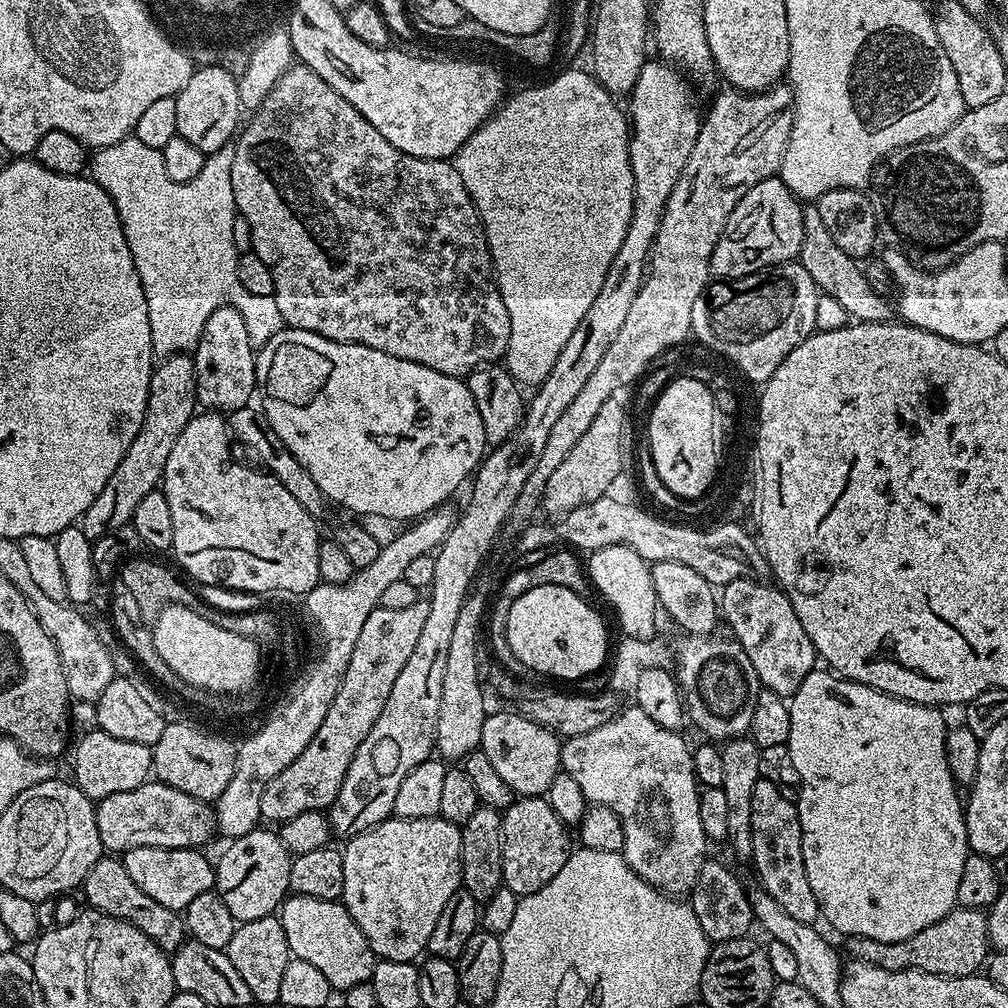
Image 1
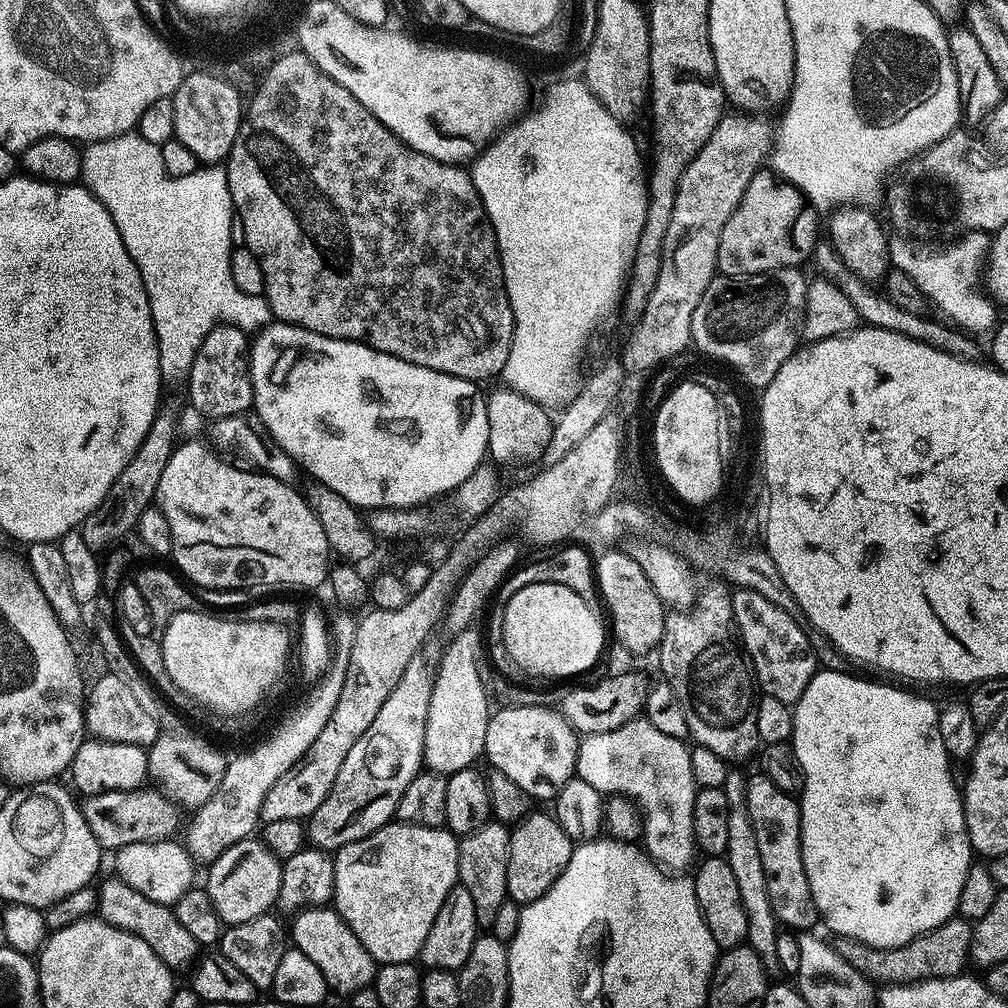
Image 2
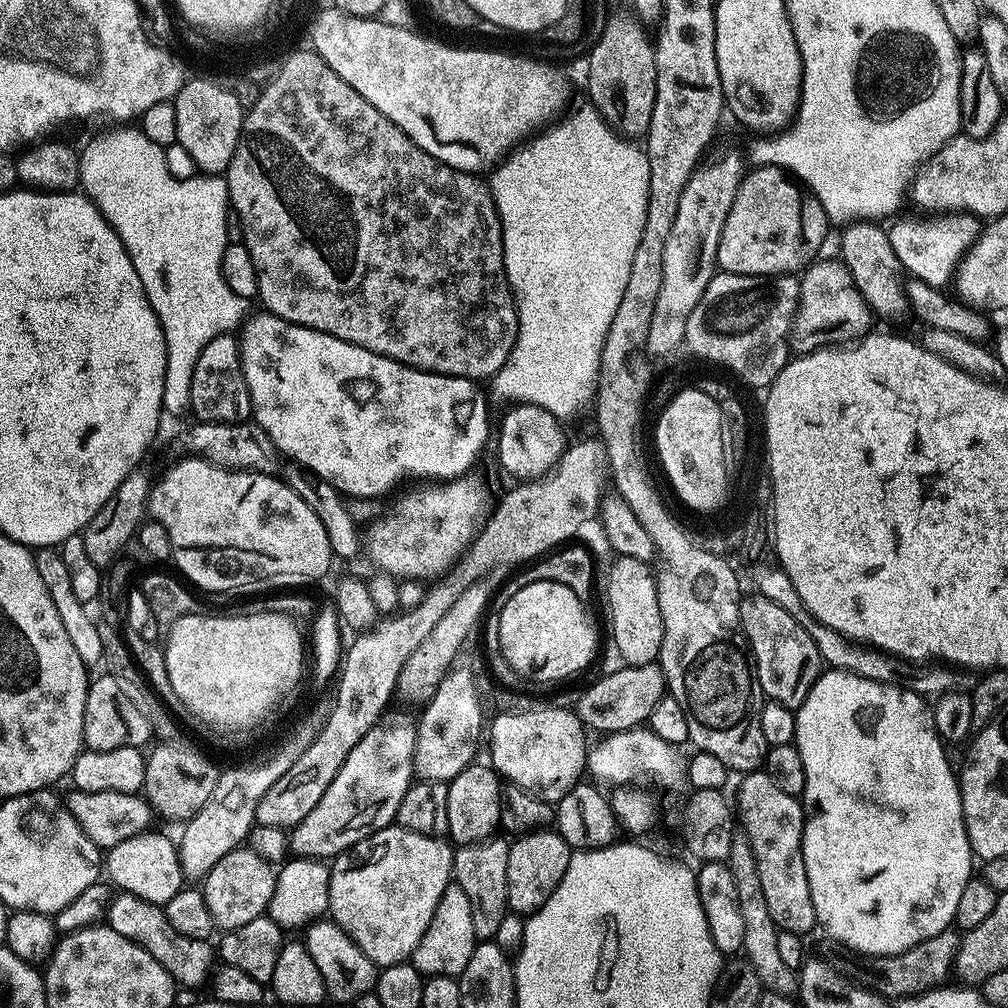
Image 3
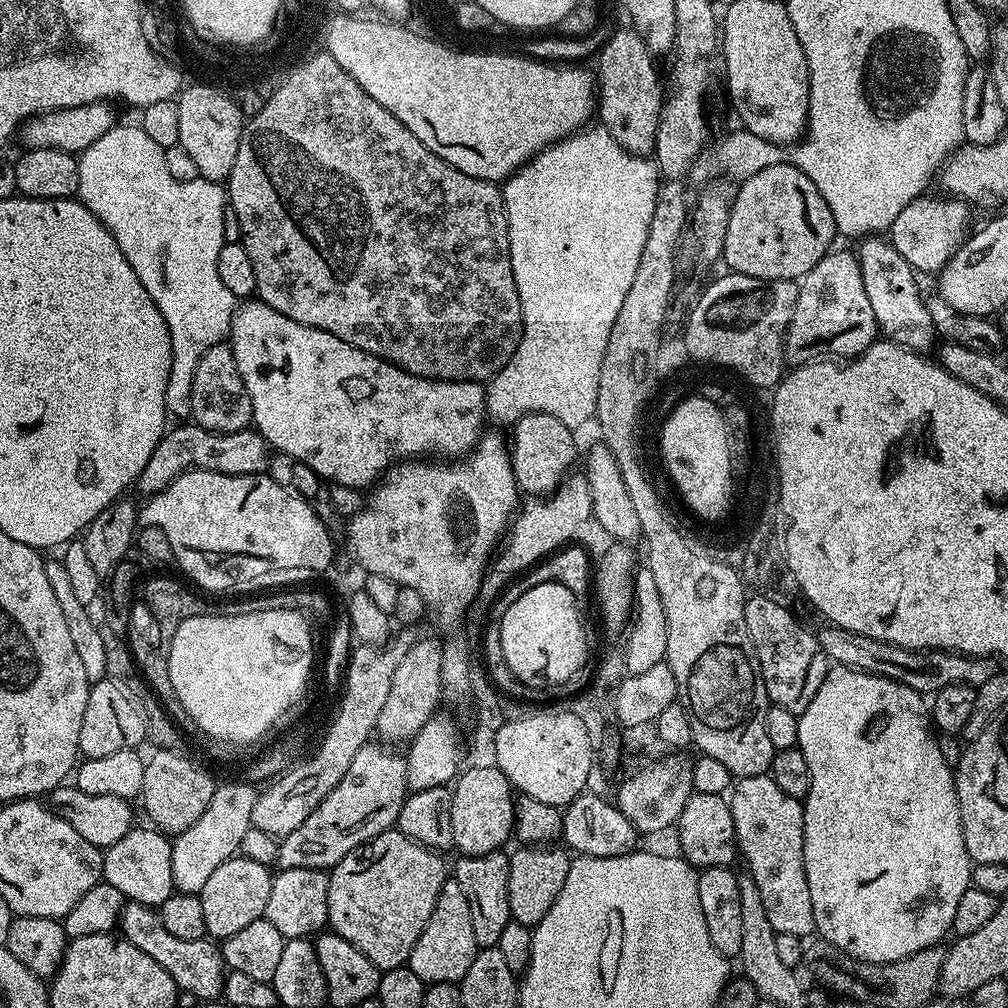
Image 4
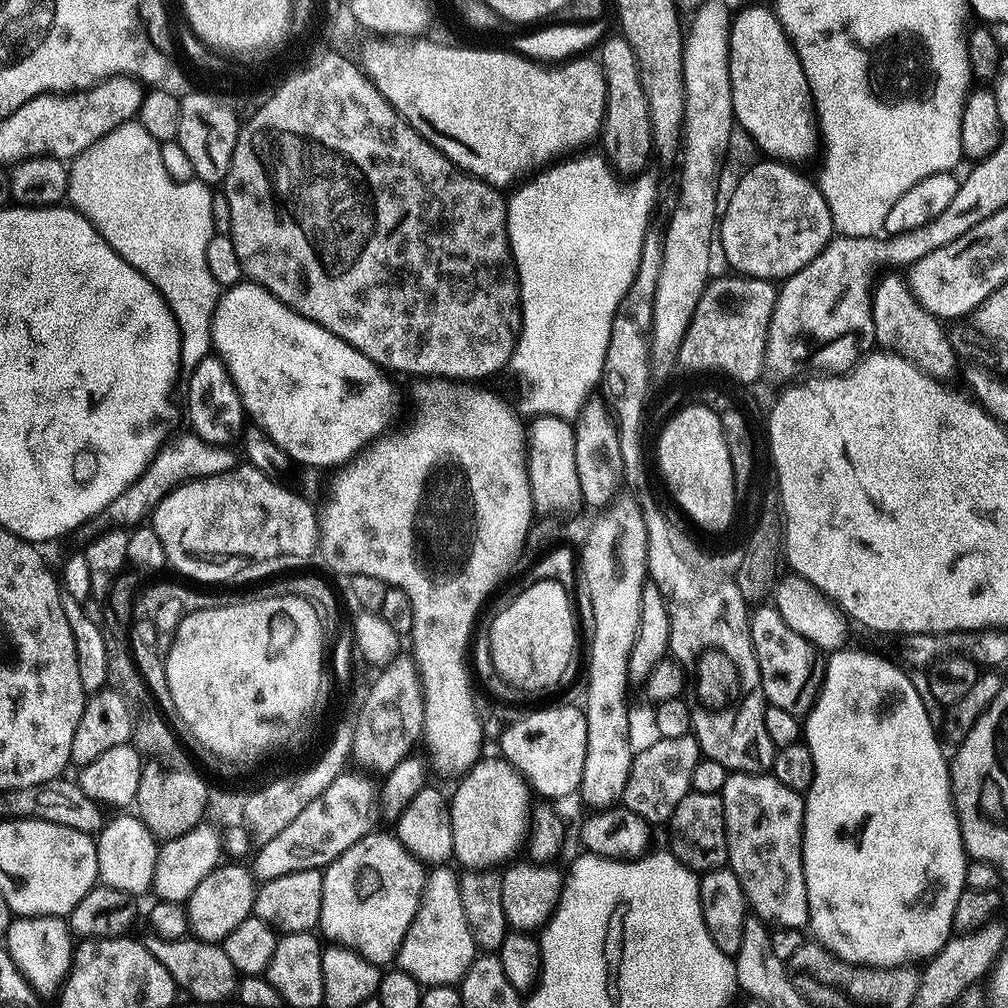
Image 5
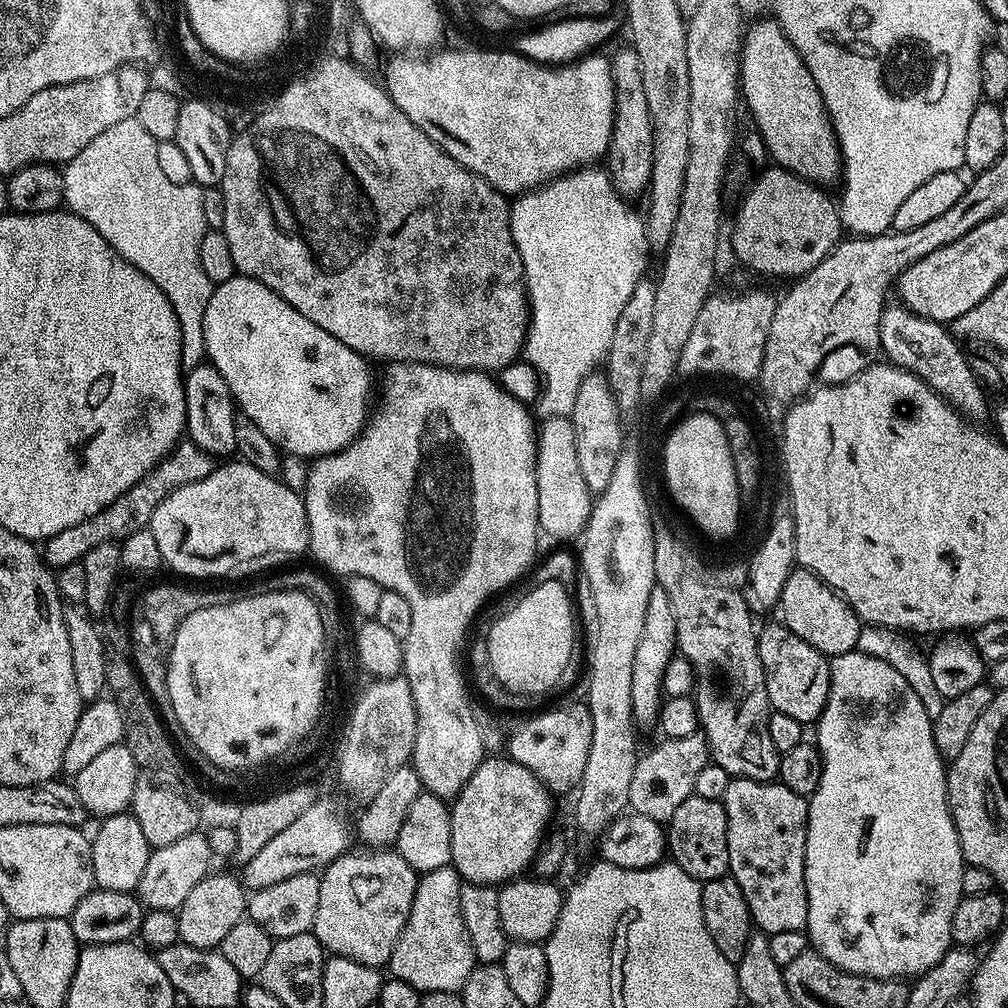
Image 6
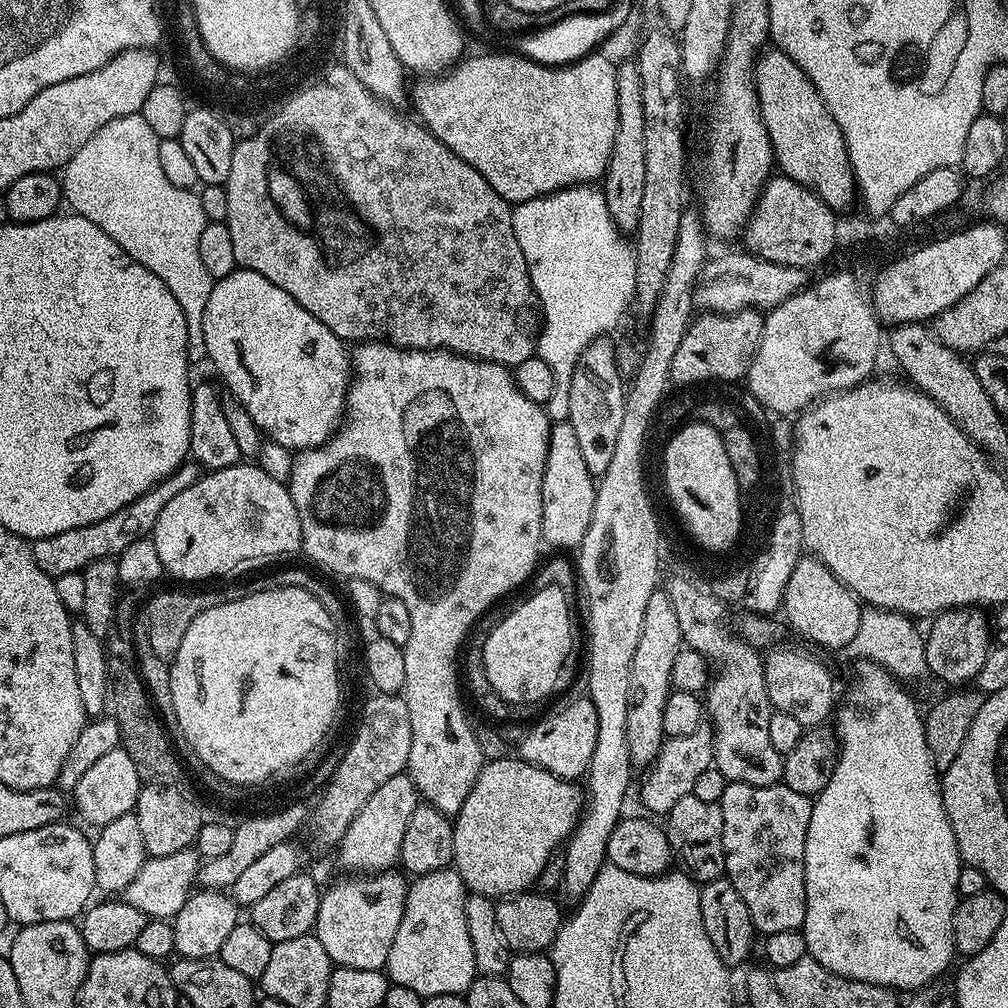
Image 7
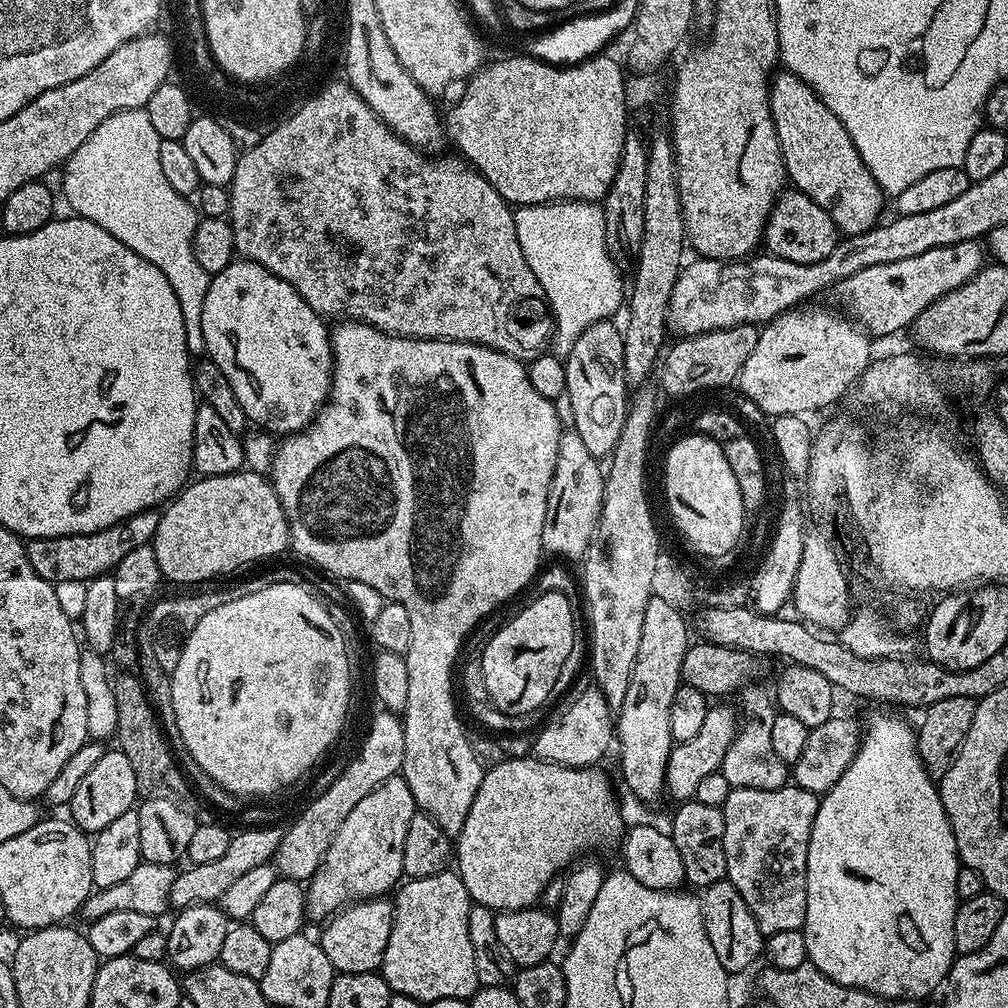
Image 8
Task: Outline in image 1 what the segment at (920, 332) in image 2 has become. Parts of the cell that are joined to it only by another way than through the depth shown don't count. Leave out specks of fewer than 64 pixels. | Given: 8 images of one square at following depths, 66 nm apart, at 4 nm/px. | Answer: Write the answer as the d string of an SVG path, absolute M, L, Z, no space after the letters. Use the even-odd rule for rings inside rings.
M814 206L805 207L804 210L804 233L798 262L804 267L806 274L814 278L817 289L823 295L838 298L838 302L842 302L842 310L846 310L853 321L882 324L893 319L894 308L893 305L892 308L888 305L889 297L874 291L870 282L866 282L863 267L858 263L857 257L846 254L846 250L841 250L834 243L834 237L822 222L822 214L818 214Z

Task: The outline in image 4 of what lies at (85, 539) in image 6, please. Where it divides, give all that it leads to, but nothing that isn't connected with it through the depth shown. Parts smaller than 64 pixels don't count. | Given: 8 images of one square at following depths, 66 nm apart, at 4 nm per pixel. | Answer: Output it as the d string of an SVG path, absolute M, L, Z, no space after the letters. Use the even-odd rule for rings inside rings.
M195 422L181 424L184 424L181 428L169 427L165 431L164 437L158 442L158 446L154 446L154 454L150 458L150 462L146 462L146 466L142 470L138 488L144 491L145 497L156 495L181 473L194 468L206 468L212 472L234 474L235 476L240 476L242 473L263 473L267 469L268 447L259 432L250 428L242 431L214 432L206 430L201 424Z

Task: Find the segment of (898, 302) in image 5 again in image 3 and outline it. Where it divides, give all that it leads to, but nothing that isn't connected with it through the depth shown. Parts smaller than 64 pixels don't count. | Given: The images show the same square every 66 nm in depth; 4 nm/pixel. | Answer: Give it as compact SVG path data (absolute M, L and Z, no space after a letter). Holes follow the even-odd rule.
M852 222L840 236L840 256L848 273L852 275L852 283L856 285L864 300L877 313L892 312L896 303L905 299L900 272L900 260L896 257L893 237L887 231L880 229L876 222Z

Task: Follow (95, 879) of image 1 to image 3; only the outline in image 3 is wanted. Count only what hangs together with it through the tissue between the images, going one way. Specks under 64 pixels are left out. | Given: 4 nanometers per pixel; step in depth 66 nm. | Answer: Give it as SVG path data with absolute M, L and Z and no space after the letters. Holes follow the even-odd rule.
M117 891L109 899L106 924L107 927L118 930L122 938L130 938L135 944L142 946L142 950L146 950L150 958L154 958L154 962L161 964L171 974L177 985L199 989L200 983L203 980L205 983L214 967L214 948L209 941L186 938L186 934L180 934L178 930L174 930L174 926L170 924L170 918L166 918L161 905L146 902L129 892Z

